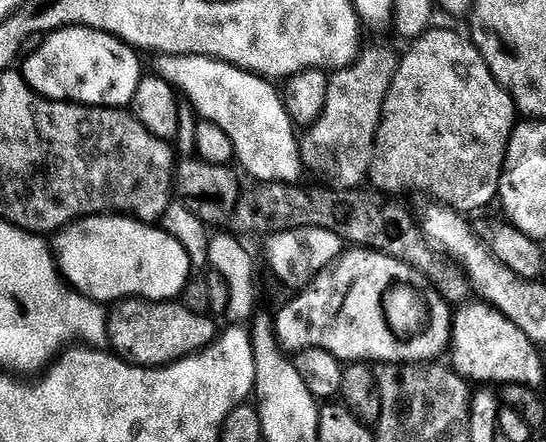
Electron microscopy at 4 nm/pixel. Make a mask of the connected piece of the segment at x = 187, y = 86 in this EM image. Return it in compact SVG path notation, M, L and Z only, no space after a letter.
M159 54L157 59L157 74L174 84L205 122L220 125L232 137L237 166L254 178L251 180L292 184L301 180L298 178L304 174L304 166L300 135L286 112L279 88L277 91L271 80L211 56Z

